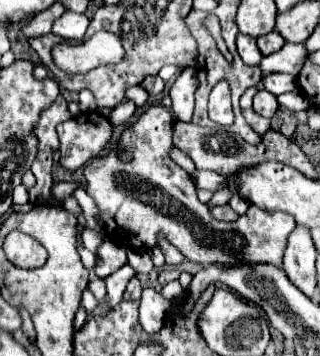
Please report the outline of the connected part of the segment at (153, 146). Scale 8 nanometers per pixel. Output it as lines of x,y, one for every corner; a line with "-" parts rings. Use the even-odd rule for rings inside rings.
150,106
134,124
130,130
122,134
122,148
120,152
110,150
106,156
92,160
84,168
84,178
86,178
86,192
96,200
102,218
104,220
116,220
120,228
128,236
132,236
132,242
124,238
124,244
132,244
132,248
154,248
156,238
162,232
188,260
198,262
198,264
222,264
222,266
232,266
232,264
272,264
272,266
282,266
282,256
286,248
286,236
294,230
296,222
290,214
284,212
266,212
260,210
258,206
250,206
246,214
242,214
236,222
218,222
212,218
208,212
208,206
202,204
196,196
196,184
192,182
190,174
182,170
178,164
174,164
168,158
168,152
172,148
172,116
164,106
-
122,152
132,152
130,162
122,162
120,154

